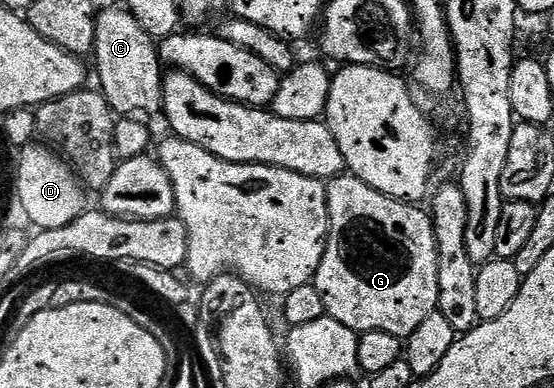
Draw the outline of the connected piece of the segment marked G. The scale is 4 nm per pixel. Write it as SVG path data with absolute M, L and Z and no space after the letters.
M353 175L331 177L325 182L325 187L330 212L330 238L326 240L324 259L316 271L312 284L318 288L324 299L327 314L332 319L339 320L344 326L354 329L359 335L368 331L388 331L388 335L396 335L403 339L410 337L412 331L416 331L416 327L420 327L420 323L424 323L424 319L428 319L428 315L436 312L438 307L438 244L431 214L427 210L425 213L424 210L418 209L422 207L417 204L384 195Z

